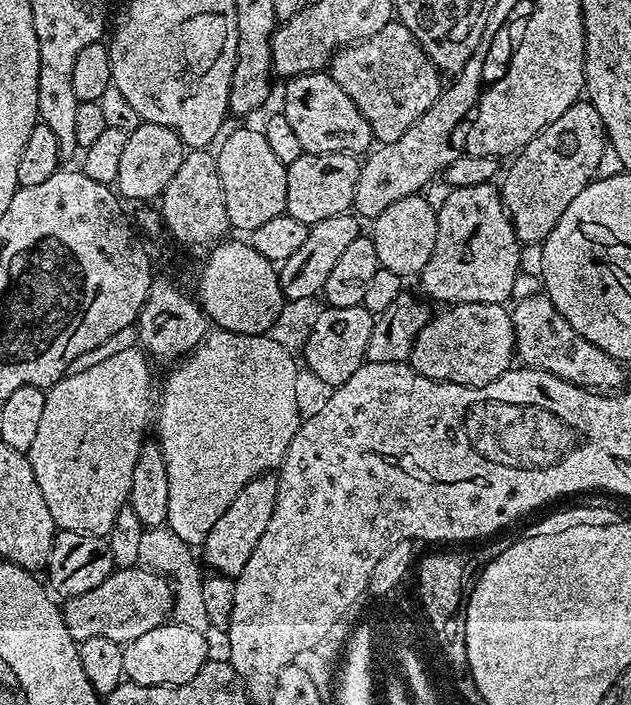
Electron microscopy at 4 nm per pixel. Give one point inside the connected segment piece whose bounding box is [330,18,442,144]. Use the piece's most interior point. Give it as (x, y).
(388, 76)

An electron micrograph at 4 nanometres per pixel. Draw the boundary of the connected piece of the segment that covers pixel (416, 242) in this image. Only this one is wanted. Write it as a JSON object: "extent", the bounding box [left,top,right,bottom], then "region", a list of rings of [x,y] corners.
{"extent":[370,194,438,278],"region":[[[424,194],[407,196],[386,206],[386,210],[371,221],[370,228],[380,267],[394,270],[394,274],[405,278],[415,277],[424,269],[426,262],[430,262],[430,254],[434,254],[434,238],[438,238],[436,208]]]}

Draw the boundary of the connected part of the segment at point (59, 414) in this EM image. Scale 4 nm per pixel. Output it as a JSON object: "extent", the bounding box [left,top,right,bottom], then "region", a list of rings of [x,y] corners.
{"extent":[26,347,152,537],"region":[[[139,347],[122,350],[119,354],[106,358],[103,362],[89,366],[87,370],[81,370],[79,374],[69,372],[67,376],[63,376],[59,382],[45,391],[46,406],[42,409],[38,434],[34,438],[34,446],[26,455],[34,470],[34,478],[38,478],[38,490],[42,490],[42,498],[46,498],[46,506],[50,509],[50,518],[54,518],[59,531],[107,537],[120,508],[126,504],[130,490],[130,478],[134,474],[134,462],[138,462],[141,445],[146,440],[144,423],[148,420],[148,399],[152,396],[152,372],[148,369],[148,364],[150,365],[149,357]]]}

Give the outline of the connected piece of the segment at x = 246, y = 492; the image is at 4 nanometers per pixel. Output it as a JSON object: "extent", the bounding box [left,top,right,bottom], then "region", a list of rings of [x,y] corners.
{"extent":[202,474,278,577],"region":[[[265,474],[246,482],[242,490],[238,490],[238,498],[226,506],[222,518],[210,526],[210,534],[206,534],[202,545],[203,563],[209,564],[213,573],[221,576],[237,577],[242,574],[242,566],[250,562],[250,554],[254,554],[254,546],[258,546],[258,538],[266,531],[266,522],[270,522],[270,514],[274,514],[274,502],[278,494],[276,476]]]}

